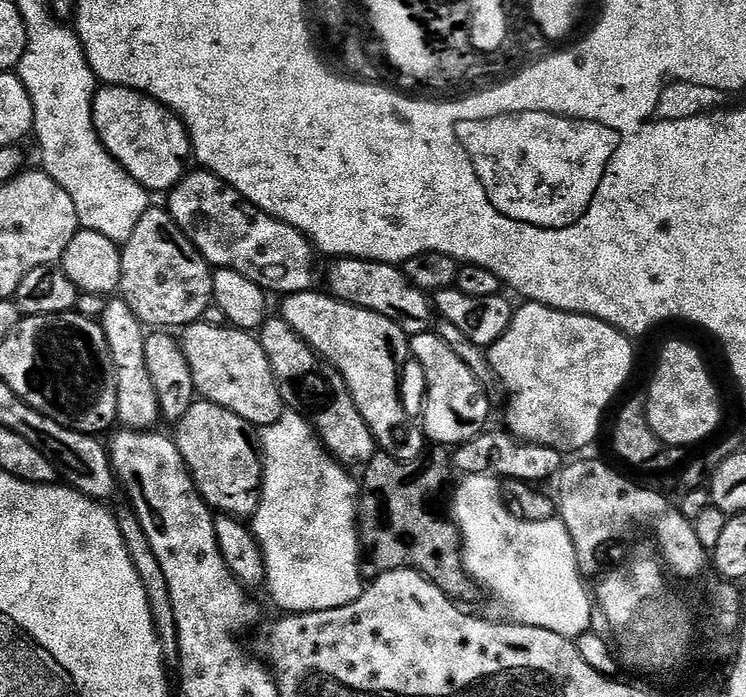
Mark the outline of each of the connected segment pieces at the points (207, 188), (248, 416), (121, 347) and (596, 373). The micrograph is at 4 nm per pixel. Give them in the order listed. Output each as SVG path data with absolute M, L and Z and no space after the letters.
M207 170L189 171L167 193L166 210L213 269L232 268L269 294L307 292L312 284L314 248L294 226L266 214Z
M203 322L187 325L184 336L179 337L186 360L190 362L190 374L194 378L197 393L212 404L222 406L238 418L253 426L278 422L286 405L280 397L282 391L270 362L262 350L259 339L251 332L231 326L216 327Z
M112 298L105 304L108 305L104 308L104 317L99 317L98 323L106 334L106 342L110 346L110 354L116 367L119 423L133 432L155 429L157 427L155 424L161 423L162 417L158 394L150 378L150 370L146 370L145 325L141 324L134 310L130 310L130 306L123 298Z
M524 302L521 305L515 309L506 334L487 349L488 362L497 381L508 391L508 409L504 412L507 431L525 444L550 446L571 454L595 442L604 411L611 406L612 399L632 372L633 341L593 316L579 316L545 304Z

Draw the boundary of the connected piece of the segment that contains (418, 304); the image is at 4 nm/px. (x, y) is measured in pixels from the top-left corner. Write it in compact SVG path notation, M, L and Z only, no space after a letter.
M336 258L329 264L332 265L328 268L327 291L335 300L353 304L362 310L374 310L374 314L390 318L409 338L433 327L434 304L429 293L415 288L397 265L351 258Z

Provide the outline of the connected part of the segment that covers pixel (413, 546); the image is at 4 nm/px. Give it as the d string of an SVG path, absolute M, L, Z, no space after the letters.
M436 446L431 449L433 452L429 456L413 458L410 460L401 460L395 455L389 454L387 451L377 451L376 457L370 461L369 464L363 465L362 472L364 472L364 480L362 476L362 495L358 501L358 527L360 529L360 539L365 549L372 548L372 553L367 553L366 560L376 567L377 573L391 572L394 568L413 568L416 572L421 572L424 577L430 582L434 582L434 586L438 586L444 592L445 596L449 596L452 600L460 602L463 601L463 596L468 596L474 589L474 581L464 568L464 553L460 547L460 530L456 527L455 523L440 509L440 503L444 500L444 491L448 488L448 479L454 476L454 464L450 459L450 452L447 447Z

